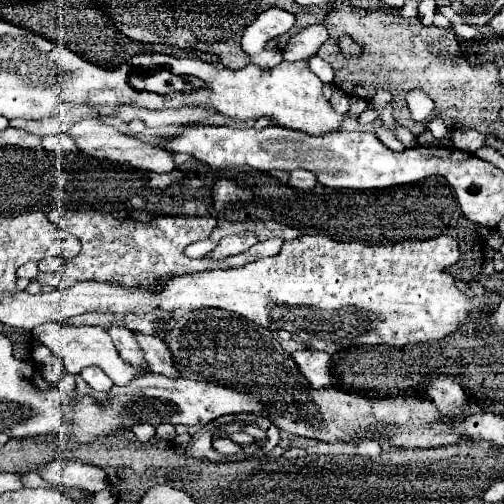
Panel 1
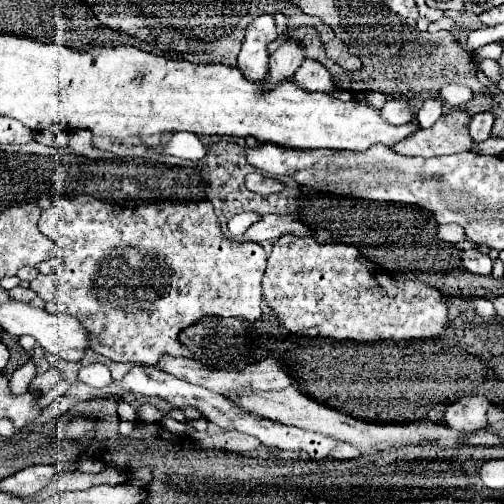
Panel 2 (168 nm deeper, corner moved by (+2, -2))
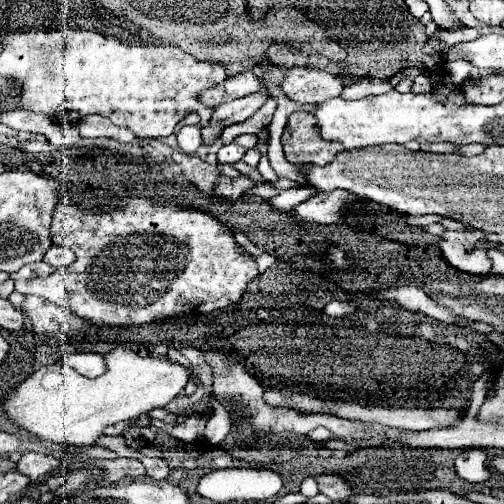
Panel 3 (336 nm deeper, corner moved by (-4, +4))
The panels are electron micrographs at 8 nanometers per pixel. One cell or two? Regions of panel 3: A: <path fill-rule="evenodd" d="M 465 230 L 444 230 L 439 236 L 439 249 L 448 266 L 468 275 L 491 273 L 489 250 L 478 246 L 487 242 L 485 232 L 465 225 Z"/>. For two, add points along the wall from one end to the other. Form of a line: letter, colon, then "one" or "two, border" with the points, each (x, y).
A: one

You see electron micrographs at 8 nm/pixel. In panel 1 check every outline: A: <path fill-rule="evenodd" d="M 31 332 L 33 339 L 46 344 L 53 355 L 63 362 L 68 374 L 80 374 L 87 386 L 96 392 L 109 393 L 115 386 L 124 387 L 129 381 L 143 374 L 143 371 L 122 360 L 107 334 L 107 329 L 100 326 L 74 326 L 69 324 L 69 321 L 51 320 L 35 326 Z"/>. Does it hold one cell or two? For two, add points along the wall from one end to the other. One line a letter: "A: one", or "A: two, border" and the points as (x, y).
A: two, border (80, 373), (84, 367), (95, 365), (115, 385)

